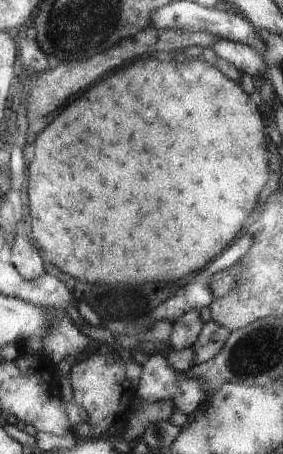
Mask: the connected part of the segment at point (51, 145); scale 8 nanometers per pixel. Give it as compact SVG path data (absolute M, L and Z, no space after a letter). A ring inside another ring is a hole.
M143 57L143 59L135 59L123 65L121 69L115 69L105 79L85 89L37 137L35 157L29 163L33 235L35 235L39 249L45 253L51 253L53 263L61 271L69 273L75 279L83 279L91 285L93 283L97 285L111 285L111 283L143 285L151 281L175 281L187 273L199 271L203 265L215 259L231 243L231 239L243 227L243 219L253 211L257 203L257 193L261 191L265 181L267 181L267 151L265 151L265 137L263 137L263 121L261 121L257 107L249 105L249 97L239 89L239 85L223 77L215 67L211 65L205 67L205 63L197 59L183 61L183 63L177 63L177 61L169 63L169 61L159 61L153 57L149 59Z

